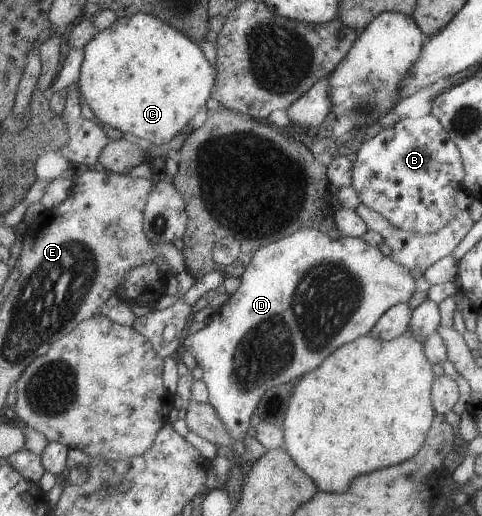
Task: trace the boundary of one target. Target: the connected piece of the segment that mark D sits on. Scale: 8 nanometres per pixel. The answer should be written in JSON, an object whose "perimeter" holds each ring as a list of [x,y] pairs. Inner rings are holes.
{"perimeter":[[[312,228],[300,229],[300,231],[290,235],[290,237],[284,237],[280,241],[262,247],[254,255],[254,259],[250,263],[248,270],[239,280],[240,285],[237,291],[218,310],[212,322],[201,331],[186,338],[183,341],[182,347],[183,351],[188,351],[188,353],[192,353],[196,357],[199,367],[203,369],[202,379],[207,384],[209,390],[209,404],[216,409],[216,412],[220,415],[220,419],[228,425],[230,433],[234,435],[238,454],[246,451],[246,443],[244,441],[246,441],[246,435],[250,431],[250,419],[257,412],[258,405],[262,401],[262,395],[268,389],[289,383],[292,379],[299,379],[306,376],[308,373],[316,370],[316,367],[320,367],[330,355],[337,352],[339,348],[342,348],[342,345],[358,340],[358,337],[369,335],[370,331],[378,324],[378,321],[385,316],[388,309],[394,308],[394,305],[398,303],[406,303],[406,301],[412,299],[412,295],[416,293],[416,285],[418,285],[416,278],[410,275],[410,271],[406,267],[398,265],[391,256],[386,257],[377,246],[369,245],[364,239],[343,236],[336,241],[336,239],[330,239],[328,235],[324,235],[322,231]]]}

